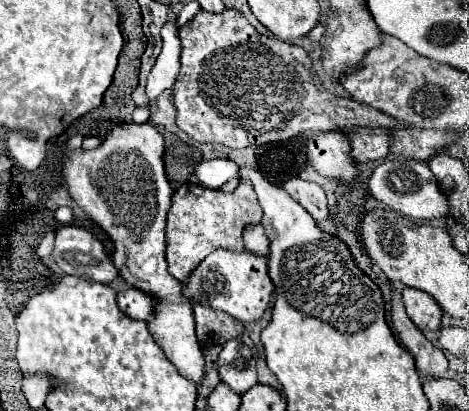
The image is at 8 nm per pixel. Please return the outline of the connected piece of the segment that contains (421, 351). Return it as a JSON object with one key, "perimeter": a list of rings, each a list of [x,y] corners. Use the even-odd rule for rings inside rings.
{"perimeter":[[[393,292],[393,324],[395,324],[395,330],[399,332],[399,338],[413,354],[417,372],[423,378],[443,378],[449,368],[445,354],[441,352],[441,348],[431,344],[419,332],[419,328],[409,320],[409,316],[405,314],[401,296],[397,292]]]}

